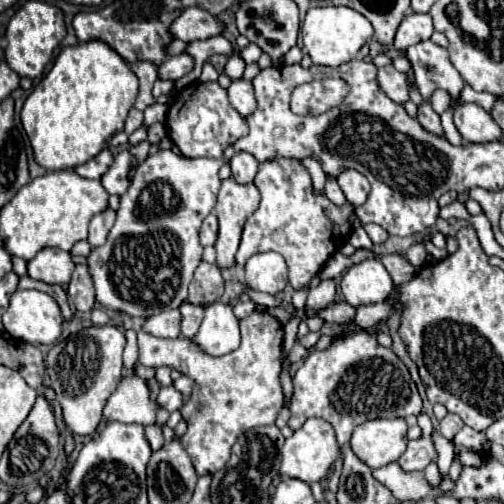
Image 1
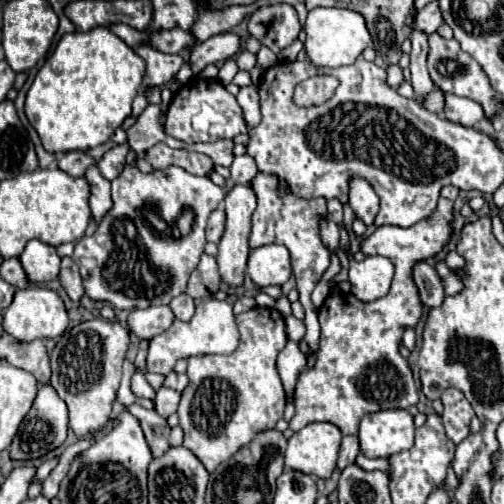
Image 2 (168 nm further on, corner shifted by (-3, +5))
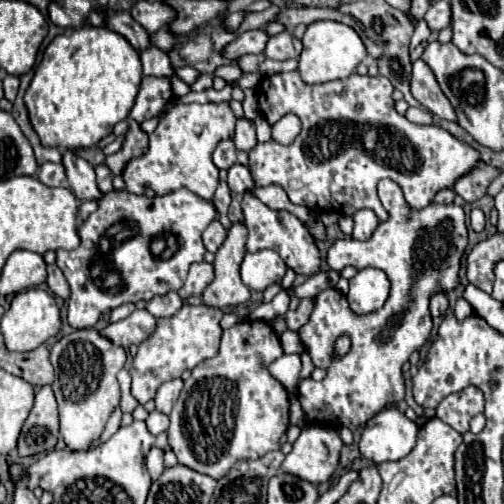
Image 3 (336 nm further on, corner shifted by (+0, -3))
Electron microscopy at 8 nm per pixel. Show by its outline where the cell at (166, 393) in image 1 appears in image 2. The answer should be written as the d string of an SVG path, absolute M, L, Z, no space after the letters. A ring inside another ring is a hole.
M161 386L161 388L157 390L157 398L155 398L155 410L157 410L157 414L159 414L161 418L171 416L171 414L177 410L177 406L179 406L179 398L181 398L179 392Z

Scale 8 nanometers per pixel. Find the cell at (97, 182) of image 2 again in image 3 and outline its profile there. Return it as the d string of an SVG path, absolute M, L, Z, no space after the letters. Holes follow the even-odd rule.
M66 150L62 154L62 164L66 168L66 186L76 194L78 200L88 202L88 200L100 200L104 196L96 186L94 168L86 160Z

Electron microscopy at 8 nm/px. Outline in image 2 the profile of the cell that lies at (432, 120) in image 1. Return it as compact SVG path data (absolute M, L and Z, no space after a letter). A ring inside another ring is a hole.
M413 28L411 32L411 44L413 44L413 50L411 50L411 84L415 88L415 98L421 100L425 98L433 88L433 80L429 78L429 72L427 72L427 52L429 52L429 44L427 44L427 34L425 32L417 32Z

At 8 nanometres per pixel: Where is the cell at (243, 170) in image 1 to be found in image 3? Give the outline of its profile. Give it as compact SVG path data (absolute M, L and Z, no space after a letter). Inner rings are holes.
M234 164L230 170L228 170L228 186L232 192L238 192L238 194L244 194L246 190L252 190L254 188L254 180L250 176L250 170L242 164Z

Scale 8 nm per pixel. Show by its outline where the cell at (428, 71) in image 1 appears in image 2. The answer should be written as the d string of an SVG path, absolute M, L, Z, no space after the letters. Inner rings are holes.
M437 32L429 36L429 58L427 58L427 66L429 66L429 76L435 82L435 86L439 86L443 92L451 92L455 96L465 96L475 100L477 104L483 106L485 118L491 122L493 116L497 116L503 110L503 100L499 98L499 94L493 90L493 86L489 84L489 78L485 76L485 72L481 72L481 66L465 52L461 52L459 44L455 38L445 40L443 36L439 36Z

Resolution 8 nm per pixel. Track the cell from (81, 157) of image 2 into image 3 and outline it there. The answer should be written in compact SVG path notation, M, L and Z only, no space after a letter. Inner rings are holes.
M46 162L40 166L38 180L42 180L46 186L62 186L62 182L66 180L66 170L62 164Z

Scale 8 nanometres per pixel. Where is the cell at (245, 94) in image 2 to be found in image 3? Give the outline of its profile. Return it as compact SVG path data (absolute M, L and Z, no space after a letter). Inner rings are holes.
M238 118L236 120L236 136L234 136L234 144L238 150L250 152L250 148L254 148L256 142L256 128L254 122L248 118Z

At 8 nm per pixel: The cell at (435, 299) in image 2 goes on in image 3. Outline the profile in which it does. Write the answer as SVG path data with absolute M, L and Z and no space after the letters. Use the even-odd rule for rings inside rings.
M434 292L430 296L430 314L436 318L436 316L444 316L446 310L450 308L448 304L448 298L442 294L442 292Z

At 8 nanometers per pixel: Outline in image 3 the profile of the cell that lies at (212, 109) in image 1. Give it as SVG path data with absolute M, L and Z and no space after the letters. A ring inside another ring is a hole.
M228 102L174 106L150 134L150 150L142 158L128 162L122 174L126 190L144 194L144 186L148 184L158 196L162 196L178 188L188 188L204 200L212 200L218 186L218 168L210 154L220 140L234 138L234 122L236 116Z

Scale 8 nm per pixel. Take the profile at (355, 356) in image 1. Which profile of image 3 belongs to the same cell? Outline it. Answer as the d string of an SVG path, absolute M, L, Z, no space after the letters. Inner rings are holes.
M392 180L378 182L378 196L380 196L384 208L388 210L390 218L386 222L380 222L378 228L374 230L372 238L368 238L364 242L354 240L354 238L344 238L344 240L334 242L328 250L328 264L332 270L342 270L344 266L354 266L356 270L362 270L368 266L380 268L388 274L391 283L390 294L384 308L370 312L366 316L350 314L350 306L348 306L346 296L338 292L336 288L328 288L326 292L320 292L316 296L310 320L306 326L300 328L298 334L300 334L300 340L304 342L310 358L312 358L314 366L324 368L328 374L320 382L300 380L300 384L298 384L298 400L300 400L300 406L304 410L308 424L326 426L326 428L334 428L334 430L348 428L348 430L356 432L360 426L366 424L366 420L370 420L370 416L378 414L384 408L390 408L390 406L402 402L404 392L406 392L402 364L410 358L410 354L414 350L418 350L428 340L428 336L432 332L432 316L428 310L428 298L430 298L430 294L442 290L438 284L440 282L440 268L442 268L442 282L448 282L448 290L456 288L456 284L458 284L460 256L464 254L464 248L468 244L464 210L456 204L450 204L450 206L430 204L420 212L408 212L402 190ZM344 332L350 336L352 348L344 358L332 360L334 342Z

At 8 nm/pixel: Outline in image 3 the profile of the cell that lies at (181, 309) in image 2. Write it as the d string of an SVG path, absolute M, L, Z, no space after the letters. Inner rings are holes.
M168 292L166 296L156 296L150 304L138 304L138 306L146 308L156 318L170 318L170 316L178 314L182 304L184 302L182 302L182 298L176 292Z

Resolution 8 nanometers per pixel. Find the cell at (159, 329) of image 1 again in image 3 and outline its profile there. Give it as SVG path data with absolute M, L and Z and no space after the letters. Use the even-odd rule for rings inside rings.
M138 308L128 318L108 324L102 330L102 334L114 344L118 346L122 344L122 348L128 348L132 344L142 344L144 340L148 340L154 328L156 328L156 318L146 308Z

